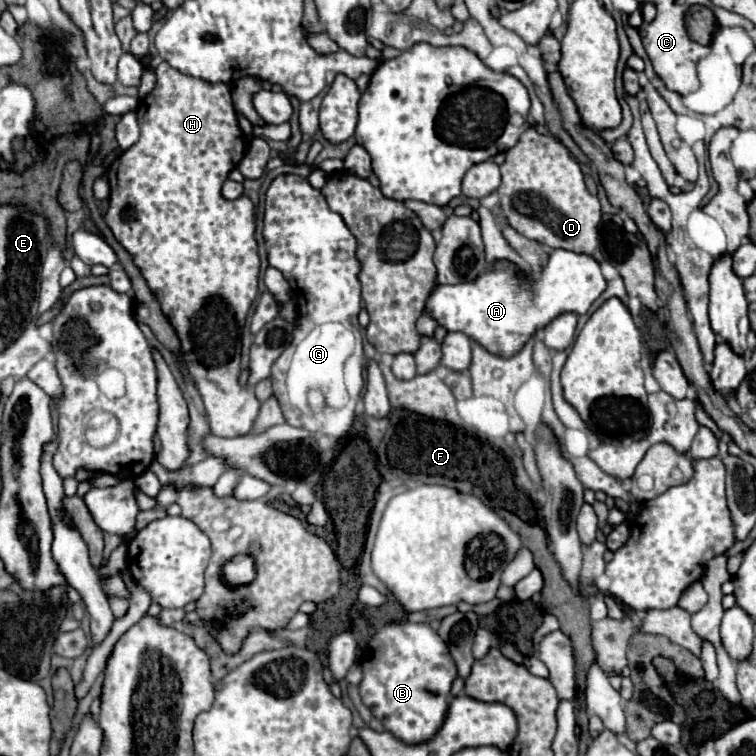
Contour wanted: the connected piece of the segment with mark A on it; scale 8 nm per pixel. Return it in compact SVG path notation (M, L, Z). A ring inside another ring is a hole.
M550 250L546 266L538 270L538 274L524 276L512 262L496 260L470 282L436 284L424 302L424 310L436 320L438 326L444 326L446 332L464 332L470 340L478 342L488 352L502 358L510 358L518 354L524 348L524 344L538 330L550 324L556 316L564 312L586 314L592 302L604 292L604 288L606 288L606 280L602 278L600 264L594 258L588 258L586 254L572 254L568 250Z

